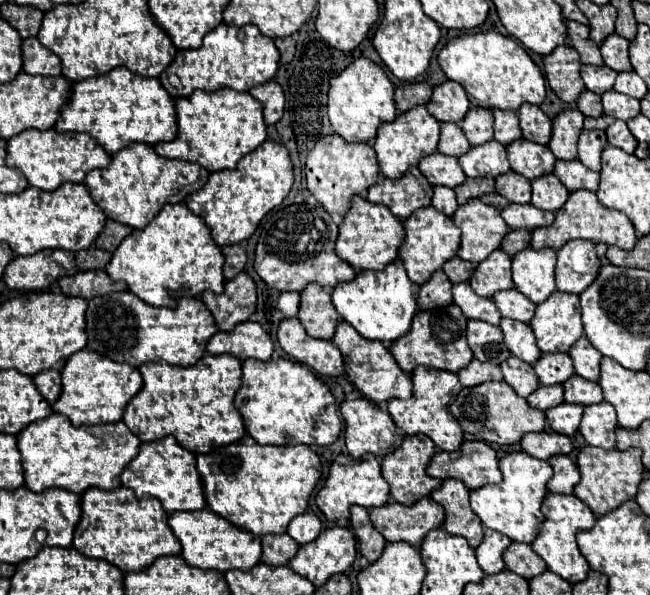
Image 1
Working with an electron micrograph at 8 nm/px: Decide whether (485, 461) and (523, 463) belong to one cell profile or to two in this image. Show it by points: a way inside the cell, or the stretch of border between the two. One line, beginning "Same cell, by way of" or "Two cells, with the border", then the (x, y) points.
Two cells, with the border (471, 491), (477, 490), (482, 486), (487, 486), (488, 484), (497, 484), (502, 481), (503, 476), (499, 469), (499, 456)

